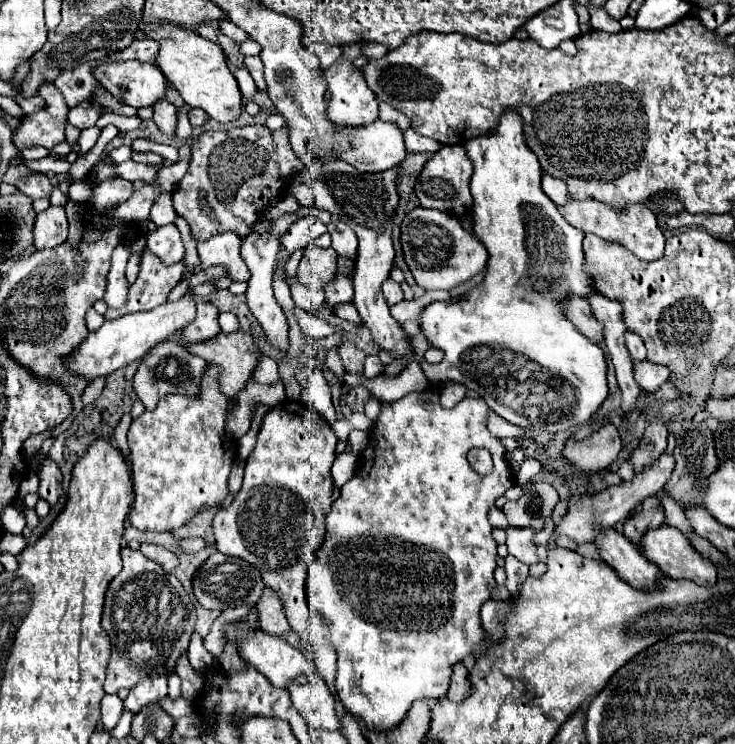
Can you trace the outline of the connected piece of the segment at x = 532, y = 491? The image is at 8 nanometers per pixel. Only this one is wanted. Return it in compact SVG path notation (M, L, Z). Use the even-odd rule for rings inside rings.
M529 481L523 487L523 495L517 501L509 501L503 513L511 527L531 527L541 531L545 521L551 519L553 507L559 503L557 489L547 481Z

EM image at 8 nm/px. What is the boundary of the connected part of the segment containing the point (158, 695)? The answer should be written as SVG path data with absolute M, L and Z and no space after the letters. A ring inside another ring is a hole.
M151 677L151 679L143 679L137 687L133 687L123 703L125 709L139 713L145 705L159 703L165 697L167 697L167 677Z

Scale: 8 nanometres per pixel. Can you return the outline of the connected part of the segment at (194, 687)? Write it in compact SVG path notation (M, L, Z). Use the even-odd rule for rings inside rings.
M185 653L177 663L179 663L179 665L177 665L177 671L175 671L175 673L181 677L181 695L183 695L185 699L189 699L189 701L199 699L199 695L201 695L201 691L203 691L203 685L205 685L203 675L197 673L197 671L189 665L187 653Z

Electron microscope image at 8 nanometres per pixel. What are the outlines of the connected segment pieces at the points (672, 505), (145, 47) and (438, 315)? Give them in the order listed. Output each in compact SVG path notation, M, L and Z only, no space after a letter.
M659 493L659 499L661 499L661 505L665 509L665 523L671 525L671 527L677 527L681 533L689 533L693 531L689 521L685 519L683 515L683 509L667 495L667 493Z
M135 39L127 49L113 53L109 59L111 61L125 61L125 59L139 59L145 63L155 63L155 53L157 53L159 43L147 41L147 39Z
M507 109L499 117L495 131L467 141L465 149L475 169L471 177L471 195L475 199L472 209L473 231L487 247L489 255L495 255L495 259L487 261L488 271L481 289L473 287L459 299L435 301L421 311L419 325L425 339L433 347L441 349L447 361L447 370L423 371L431 383L455 381L477 391L483 399L491 399L493 411L521 429L549 433L567 431L569 427L591 419L591 415L609 395L605 353L561 315L557 303L569 293L581 297L593 293L591 279L583 271L583 231L571 227L559 215L555 203L541 191L541 165L525 143L523 117L519 111Z

